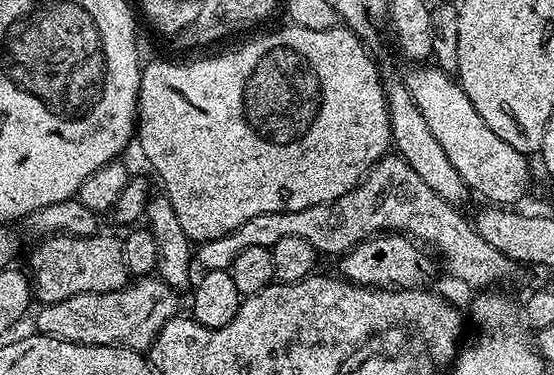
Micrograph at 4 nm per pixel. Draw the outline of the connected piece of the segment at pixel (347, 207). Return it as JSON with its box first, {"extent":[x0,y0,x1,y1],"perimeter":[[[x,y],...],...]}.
{"extent":[195,153,519,289],"perimeter":[[[396,153],[382,157],[370,167],[365,178],[353,190],[343,193],[330,203],[320,203],[302,211],[276,211],[251,217],[239,229],[218,239],[200,244],[195,251],[195,263],[202,272],[225,270],[251,245],[273,248],[283,237],[303,237],[322,256],[340,257],[365,239],[382,233],[408,235],[422,244],[430,243],[441,254],[441,263],[461,283],[477,289],[493,289],[496,283],[505,283],[519,270],[518,264],[508,259],[495,245],[487,245],[479,237],[476,226],[460,215],[458,208],[449,203],[407,161]]]}

